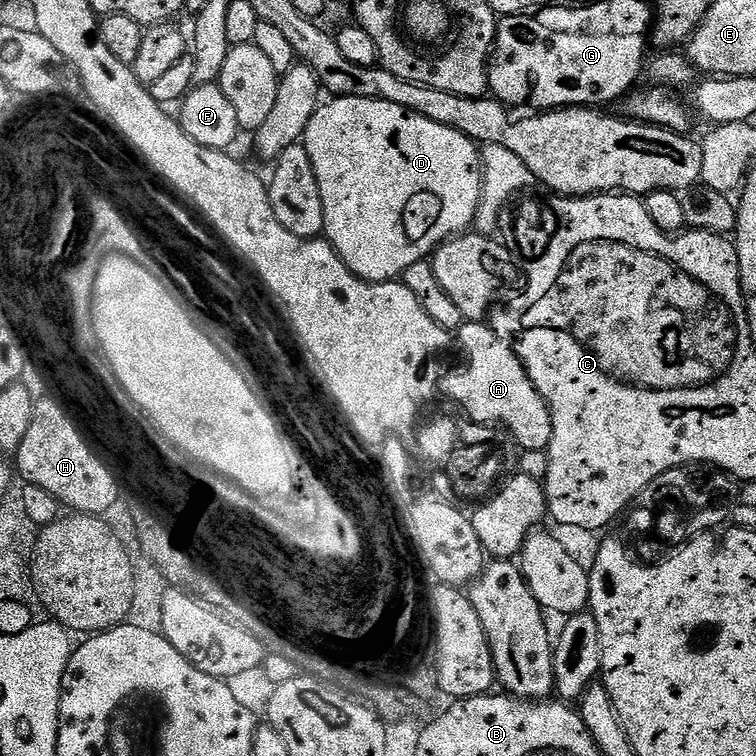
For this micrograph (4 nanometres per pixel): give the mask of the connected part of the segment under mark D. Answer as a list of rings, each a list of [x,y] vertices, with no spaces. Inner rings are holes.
[[[337,96],[327,101],[329,104],[321,103],[316,109],[316,113],[310,118],[310,122],[304,131],[303,145],[306,154],[310,154],[310,162],[314,166],[314,174],[318,178],[318,190],[322,190],[322,210],[324,211],[324,230],[323,235],[326,237],[332,249],[336,251],[341,262],[345,264],[355,276],[359,276],[362,280],[367,280],[373,284],[382,284],[385,282],[395,281],[397,278],[403,277],[404,271],[410,266],[414,266],[414,262],[419,260],[428,260],[432,253],[444,243],[445,240],[451,240],[453,236],[467,233],[473,227],[476,219],[476,211],[480,205],[480,195],[482,194],[482,186],[484,185],[484,177],[480,166],[481,149],[475,140],[466,138],[466,134],[462,134],[458,130],[450,130],[450,126],[438,126],[438,122],[430,122],[430,118],[422,118],[422,114],[414,114],[410,110],[406,110],[402,106],[394,106],[390,102],[382,102],[374,98],[346,98],[345,96]]]

